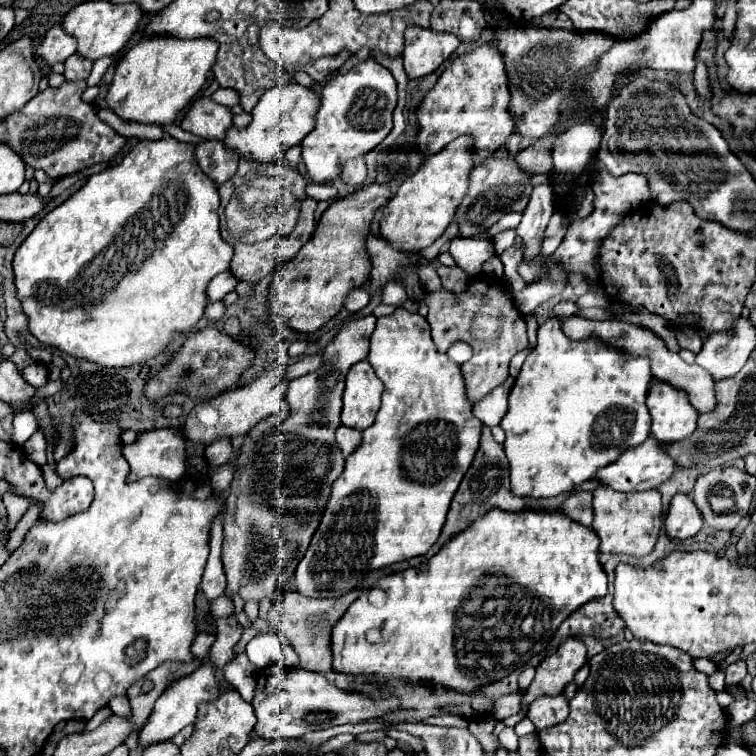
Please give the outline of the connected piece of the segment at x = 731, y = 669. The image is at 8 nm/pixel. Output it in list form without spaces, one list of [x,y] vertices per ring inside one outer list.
[[[742,659],[726,667],[726,685],[738,685],[744,677],[746,677],[746,663]]]

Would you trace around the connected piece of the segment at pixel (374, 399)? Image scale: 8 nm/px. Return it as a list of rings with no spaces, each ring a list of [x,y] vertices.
[[[368,359],[354,363],[346,375],[344,389],[344,407],[342,407],[342,425],[354,429],[368,429],[374,423],[374,417],[380,407],[382,381],[372,371]]]

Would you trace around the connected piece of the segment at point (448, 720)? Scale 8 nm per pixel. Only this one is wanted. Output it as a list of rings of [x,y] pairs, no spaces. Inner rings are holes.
[[[449,714],[441,715],[438,717],[429,717],[419,722],[443,727],[458,727],[458,728],[468,728],[469,725],[468,720],[466,720],[465,718]]]

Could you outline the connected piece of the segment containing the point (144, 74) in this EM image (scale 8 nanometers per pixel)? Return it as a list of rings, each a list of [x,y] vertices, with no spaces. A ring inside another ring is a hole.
[[[148,37],[140,39],[116,65],[112,85],[106,93],[106,103],[122,121],[146,125],[170,125],[176,115],[202,89],[208,71],[216,59],[216,43],[204,39],[174,39]]]

